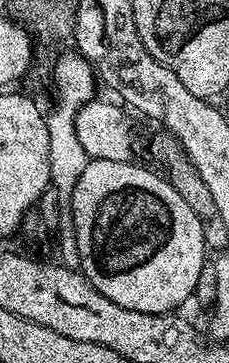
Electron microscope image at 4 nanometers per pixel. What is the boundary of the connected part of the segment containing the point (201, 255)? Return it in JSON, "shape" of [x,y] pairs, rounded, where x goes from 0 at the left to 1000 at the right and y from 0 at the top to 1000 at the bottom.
{"shape":[[[393,438],[376,452],[367,477],[349,477],[349,499],[332,499],[323,526],[297,543],[297,559],[323,579],[314,625],[332,636],[332,664],[345,667],[349,719],[358,722],[354,749],[424,802],[454,807],[454,818],[507,829],[507,840],[524,840],[541,851],[594,851],[611,862],[716,868],[777,851],[777,843],[812,821],[834,821],[847,813],[856,785],[873,774],[873,741],[908,719],[900,656],[882,639],[873,598],[856,598],[856,587],[838,587],[838,565],[821,565],[821,554],[803,554],[803,543],[764,521],[738,490],[707,485],[703,493],[681,474],[651,471],[638,460],[598,460],[585,444],[528,449],[524,444]]]}

